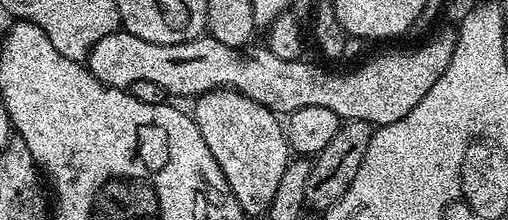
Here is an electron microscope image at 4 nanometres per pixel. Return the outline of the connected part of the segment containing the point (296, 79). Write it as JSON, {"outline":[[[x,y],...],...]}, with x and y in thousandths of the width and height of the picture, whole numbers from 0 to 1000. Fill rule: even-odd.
{"outline":[[[894,127],[880,132],[819,223],[754,241],[703,300],[693,332],[650,332],[606,268],[545,268],[545,250],[522,214],[447,214],[413,159],[327,205],[285,195],[285,177],[270,177],[270,159],[246,141],[191,177],[167,291],[187,355],[224,405],[256,409],[270,359],[309,377],[339,445],[382,450],[427,405],[461,405],[543,523],[593,505],[593,486],[642,486],[675,550],[724,550],[732,577],[744,577],[797,541],[797,523],[844,432],[844,395],[876,341],[876,305],[884,305],[892,268],[896,155]]]}

